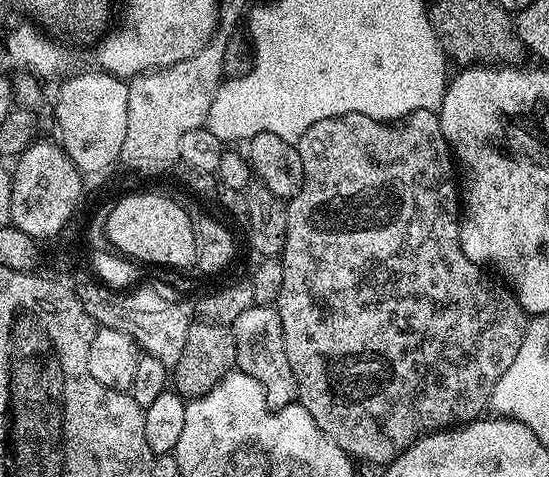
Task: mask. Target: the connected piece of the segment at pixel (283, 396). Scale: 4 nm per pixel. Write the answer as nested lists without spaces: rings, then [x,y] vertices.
[[[253,305],[240,314],[232,326],[236,339],[237,372],[248,375],[264,387],[264,399],[269,409],[283,409],[298,400],[296,375],[292,375],[292,363],[288,363],[288,351],[284,347],[284,327],[274,305]]]

